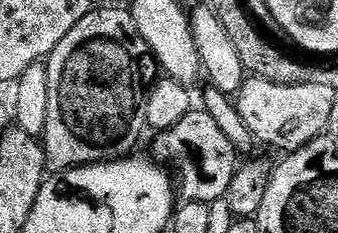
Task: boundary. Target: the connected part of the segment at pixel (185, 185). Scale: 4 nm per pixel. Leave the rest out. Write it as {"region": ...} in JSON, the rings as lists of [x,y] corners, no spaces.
{"region":[[[205,109],[189,110],[187,116],[179,120],[179,124],[169,130],[160,131],[158,138],[161,139],[157,142],[156,157],[171,167],[176,189],[184,201],[210,203],[224,199],[227,188],[231,188],[231,180],[235,180],[239,151]]]}

